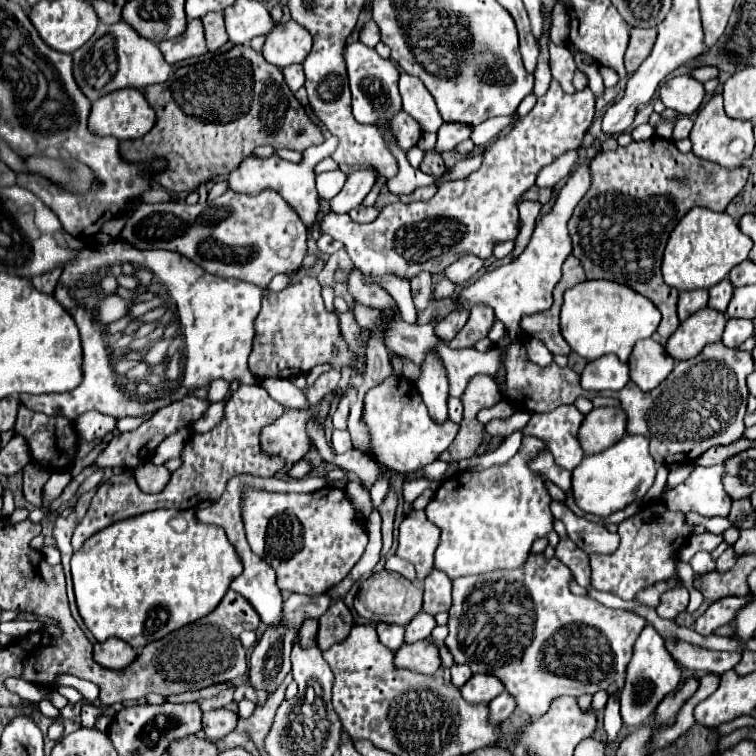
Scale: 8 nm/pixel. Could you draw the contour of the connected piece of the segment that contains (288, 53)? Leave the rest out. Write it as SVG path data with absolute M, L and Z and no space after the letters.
M293 20L275 26L263 44L263 56L269 64L285 68L295 62L303 62L311 52L311 34Z

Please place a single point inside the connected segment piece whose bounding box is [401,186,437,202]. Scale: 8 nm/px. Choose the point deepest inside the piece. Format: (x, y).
(423, 193)

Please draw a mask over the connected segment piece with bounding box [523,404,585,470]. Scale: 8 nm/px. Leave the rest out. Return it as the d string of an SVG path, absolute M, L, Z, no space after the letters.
M559 406L549 414L533 414L523 428L523 436L537 436L545 442L555 462L561 468L573 470L585 456L577 442L577 430L583 422L583 414L571 406Z

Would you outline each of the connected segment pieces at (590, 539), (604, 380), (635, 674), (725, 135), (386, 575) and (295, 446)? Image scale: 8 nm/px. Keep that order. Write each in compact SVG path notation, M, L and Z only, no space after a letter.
M553 500L551 512L555 518L559 518L565 524L569 538L587 554L613 554L619 548L617 534L609 532L607 528L601 528L595 522L589 522L577 514L573 514L561 502Z
M613 354L589 362L581 374L583 390L621 390L629 382L629 368Z
M645 626L633 646L633 658L627 666L625 686L621 690L621 718L625 726L643 724L659 706L659 702L671 694L681 680L681 668L665 648L663 638L655 632L653 626Z
M715 94L711 100L707 100L701 106L689 138L693 142L693 154L695 156L699 156L703 160L711 160L711 162L715 162L727 170L737 170L739 166L743 166L751 158L753 146L755 146L751 122L729 118L723 112L723 96L721 94Z
M381 570L381 572L373 572L367 580L361 582L359 592L355 596L355 610L359 616L363 616L369 622L391 622L405 626L421 610L421 598L423 598L423 590L419 588L419 584L405 580L397 572Z
M287 410L271 426L265 426L261 430L263 454L279 454L287 466L299 462L309 450L309 438L305 434L305 422L309 420L309 414L311 412L303 410Z

